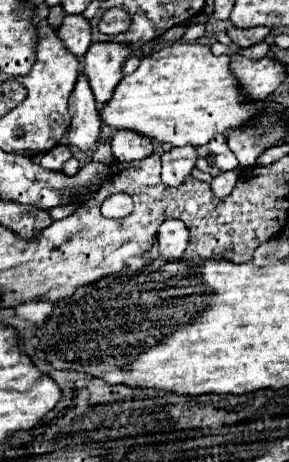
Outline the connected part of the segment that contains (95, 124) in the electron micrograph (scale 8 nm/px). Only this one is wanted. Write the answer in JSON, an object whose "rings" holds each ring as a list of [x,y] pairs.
{"rings":[[[79,75],[75,89],[69,97],[69,115],[71,115],[71,127],[69,127],[69,145],[73,149],[93,149],[97,145],[99,137],[99,109],[97,101],[91,93],[87,75]]]}

